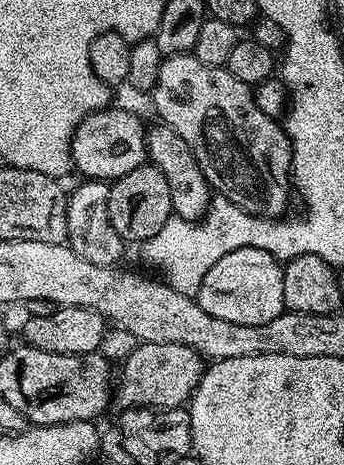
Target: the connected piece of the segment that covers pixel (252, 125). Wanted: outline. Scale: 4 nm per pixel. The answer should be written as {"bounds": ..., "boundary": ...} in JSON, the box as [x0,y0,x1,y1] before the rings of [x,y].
{"bounds":[153,53,293,220],"boundary":[[[193,53],[169,55],[164,58],[157,73],[157,85],[153,92],[155,111],[160,120],[168,123],[193,149],[199,168],[207,178],[212,192],[226,197],[233,205],[260,219],[278,220],[287,211],[287,202],[293,199],[291,178],[291,138],[279,119],[270,119],[257,109],[254,90],[248,84],[237,81],[226,67],[214,67],[197,61]]]}

